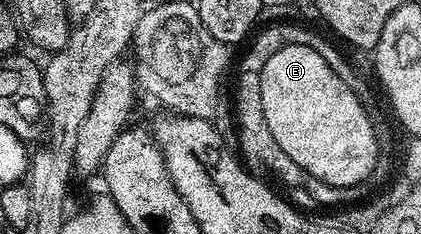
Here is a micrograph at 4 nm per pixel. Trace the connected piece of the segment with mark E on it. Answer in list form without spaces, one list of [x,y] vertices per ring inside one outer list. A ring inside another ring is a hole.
[[[286,45],[278,49],[278,53],[274,53],[274,57],[270,57],[270,61],[266,61],[259,72],[266,122],[290,161],[306,169],[306,173],[339,187],[358,185],[377,170],[376,158],[380,155],[382,144],[377,138],[375,125],[359,97],[330,69],[321,54],[306,45]]]

